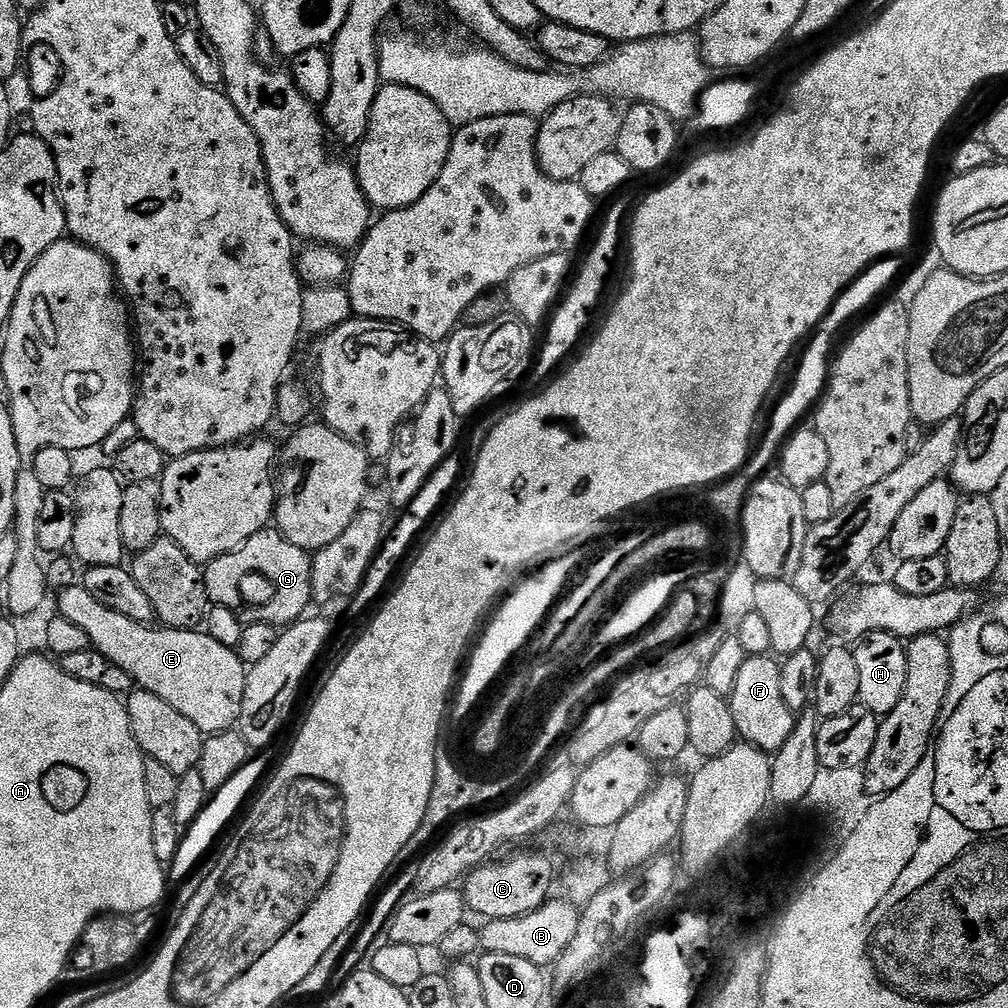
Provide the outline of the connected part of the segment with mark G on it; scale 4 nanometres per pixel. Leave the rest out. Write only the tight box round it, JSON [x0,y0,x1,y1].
[204,527,312,626]

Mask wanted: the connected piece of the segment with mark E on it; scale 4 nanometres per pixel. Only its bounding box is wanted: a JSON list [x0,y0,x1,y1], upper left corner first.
[59,586,246,734]

